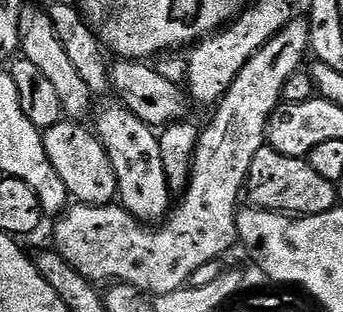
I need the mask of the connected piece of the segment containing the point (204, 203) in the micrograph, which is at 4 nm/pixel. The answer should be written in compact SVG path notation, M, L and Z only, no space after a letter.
M295 17L284 25L284 29L280 29L280 33L276 33L276 37L272 37L272 41L268 41L251 57L248 65L240 69L240 73L236 73L236 81L232 81L226 96L218 100L213 108L214 120L207 127L201 128L198 147L194 150L194 165L190 168L190 184L181 192L179 199L182 200L179 203L177 200L165 222L153 227L134 219L121 205L92 207L88 203L78 203L57 216L53 250L58 251L60 257L64 257L64 261L68 261L68 265L72 265L72 269L79 271L85 279L110 279L115 284L134 286L147 296L180 290L189 284L192 273L196 273L200 265L221 260L221 255L230 246L235 246L238 238L238 194L243 194L246 178L250 175L252 157L256 157L256 153L267 146L270 118L282 103L284 85L288 85L288 77L292 77L292 73L303 70L307 62L306 51L308 55L310 50L309 18Z

